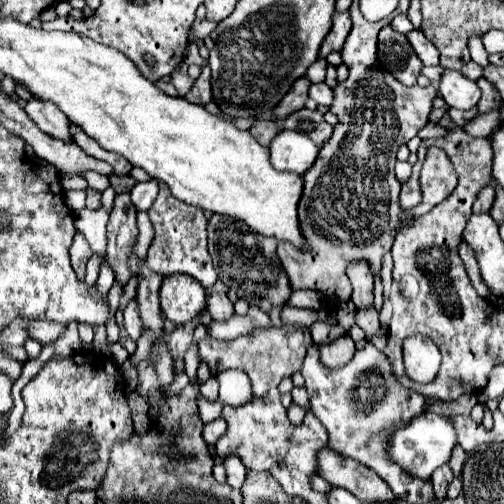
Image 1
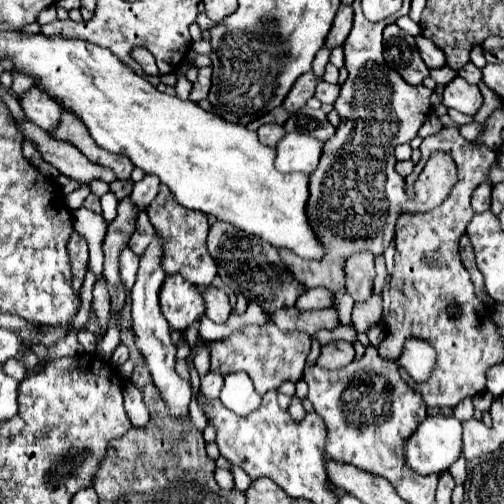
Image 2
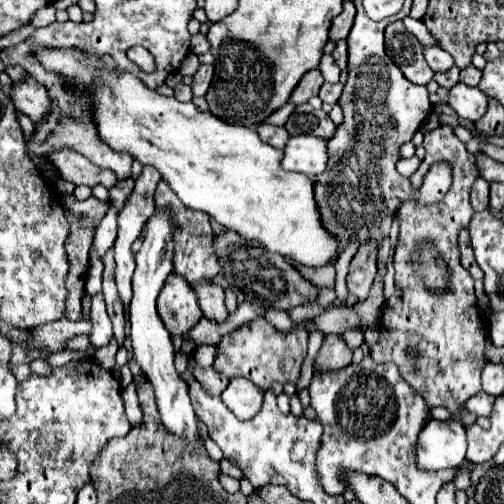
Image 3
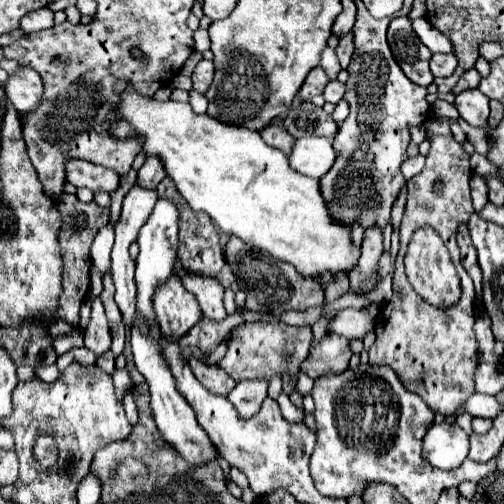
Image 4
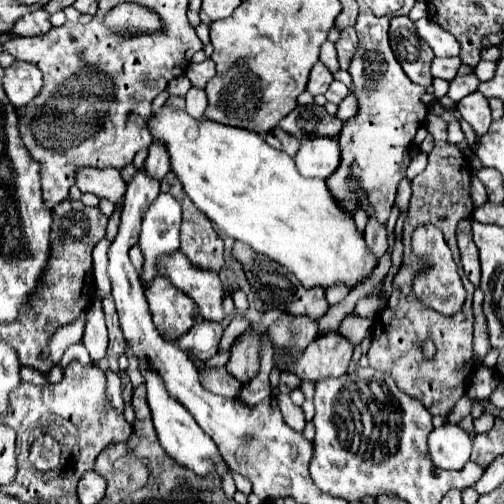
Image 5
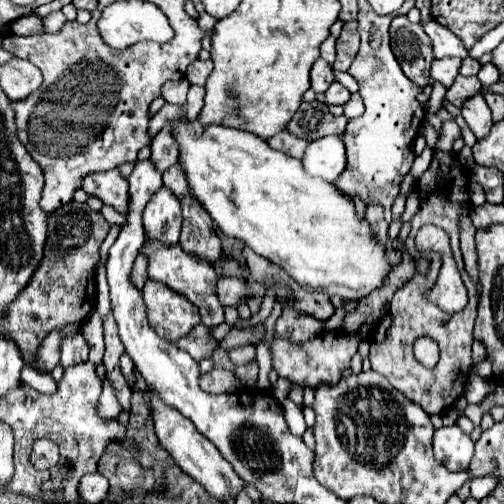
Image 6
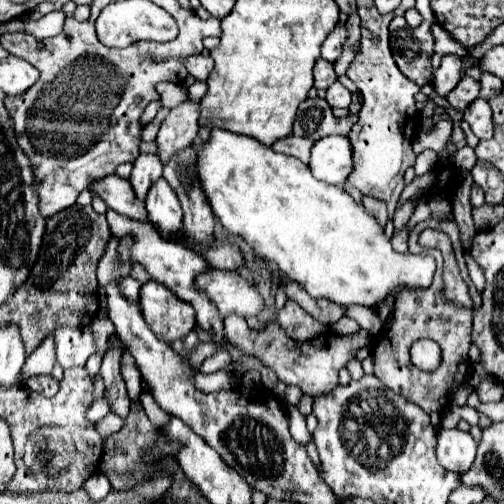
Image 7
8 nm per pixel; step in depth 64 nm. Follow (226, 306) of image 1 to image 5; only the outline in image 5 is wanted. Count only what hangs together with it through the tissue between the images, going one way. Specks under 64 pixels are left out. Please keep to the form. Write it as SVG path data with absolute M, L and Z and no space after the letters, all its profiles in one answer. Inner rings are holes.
M176 250L174 256L170 254L160 260L158 276L166 276L172 286L188 294L198 304L204 320L220 322L224 318L222 310L224 288L216 272L198 268L180 250Z

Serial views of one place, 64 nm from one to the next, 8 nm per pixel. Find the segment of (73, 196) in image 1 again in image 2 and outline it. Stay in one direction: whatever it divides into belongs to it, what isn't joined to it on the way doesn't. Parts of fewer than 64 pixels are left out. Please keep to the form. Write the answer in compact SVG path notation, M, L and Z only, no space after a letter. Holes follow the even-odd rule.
M84 184L84 186L80 186L80 188L76 188L72 194L68 194L66 196L66 202L68 202L68 206L72 208L72 210L76 210L76 208L80 208L82 206L82 202L86 200L86 196L90 194L90 186L88 184Z

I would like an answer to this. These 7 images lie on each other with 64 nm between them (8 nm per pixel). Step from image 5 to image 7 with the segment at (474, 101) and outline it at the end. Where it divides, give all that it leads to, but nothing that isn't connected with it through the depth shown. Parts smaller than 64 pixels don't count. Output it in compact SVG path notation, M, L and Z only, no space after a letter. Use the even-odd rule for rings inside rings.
M482 98L474 100L470 108L464 112L464 120L470 124L472 132L480 140L490 140L494 134L494 122L492 122L492 110L490 104Z

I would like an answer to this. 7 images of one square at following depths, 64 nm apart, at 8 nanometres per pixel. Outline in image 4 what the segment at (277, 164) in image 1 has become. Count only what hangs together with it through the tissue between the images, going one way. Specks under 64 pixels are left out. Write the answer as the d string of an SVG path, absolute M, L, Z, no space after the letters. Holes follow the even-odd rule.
M310 136L296 140L294 150L288 158L296 172L312 178L322 178L332 168L336 160L336 152L332 140Z

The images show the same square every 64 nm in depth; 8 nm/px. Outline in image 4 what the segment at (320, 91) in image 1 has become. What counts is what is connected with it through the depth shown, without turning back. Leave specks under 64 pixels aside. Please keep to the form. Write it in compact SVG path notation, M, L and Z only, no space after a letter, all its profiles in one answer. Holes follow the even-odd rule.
M332 80L332 82L326 86L326 90L324 90L324 98L326 98L326 102L338 104L338 102L342 100L344 92L346 92L346 86L344 86L342 82L338 82L338 80Z

